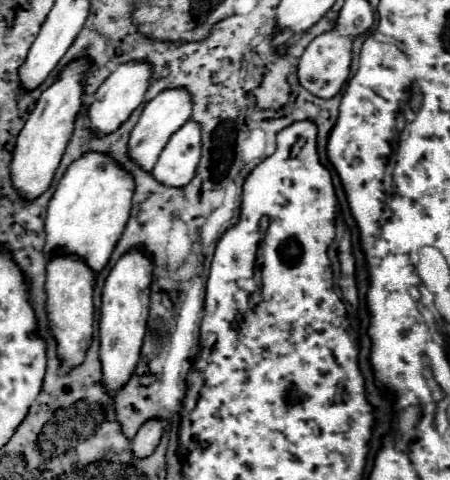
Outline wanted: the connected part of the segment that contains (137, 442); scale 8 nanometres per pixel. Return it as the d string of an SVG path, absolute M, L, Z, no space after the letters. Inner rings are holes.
M157 419L157 421L147 421L147 423L137 431L137 435L135 435L133 441L131 441L133 455L139 457L139 459L149 457L149 455L155 451L155 447L159 445L159 441L161 441L163 427L165 427L165 423L159 421L159 419Z

